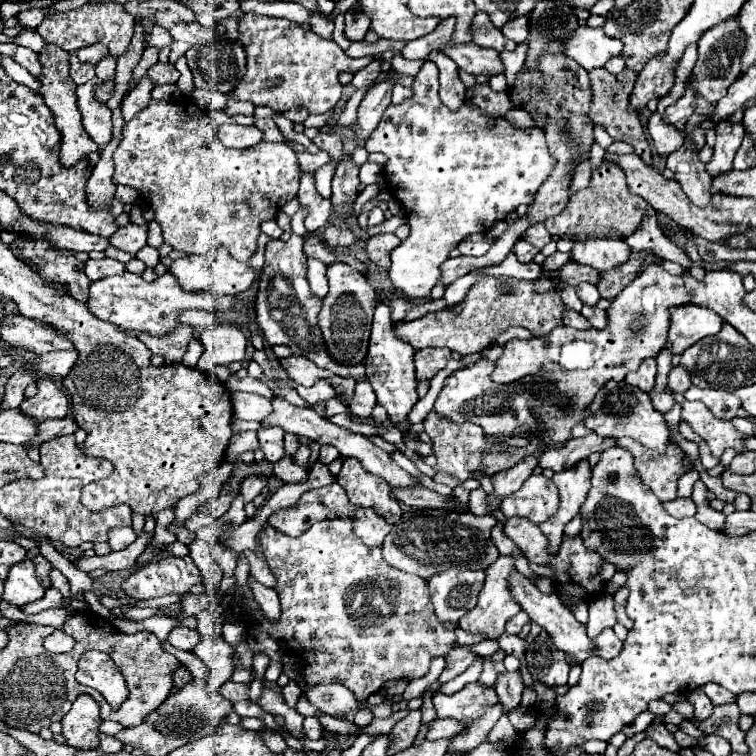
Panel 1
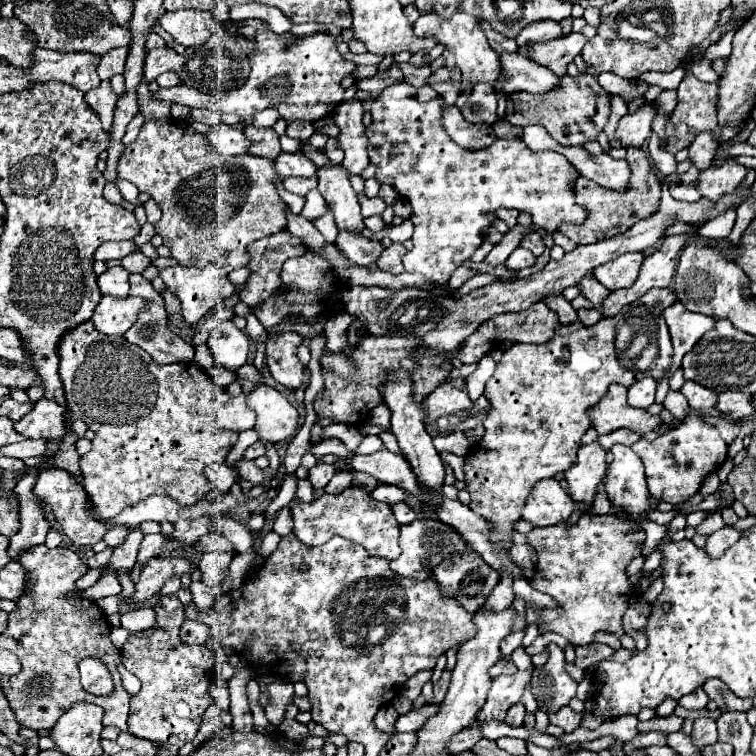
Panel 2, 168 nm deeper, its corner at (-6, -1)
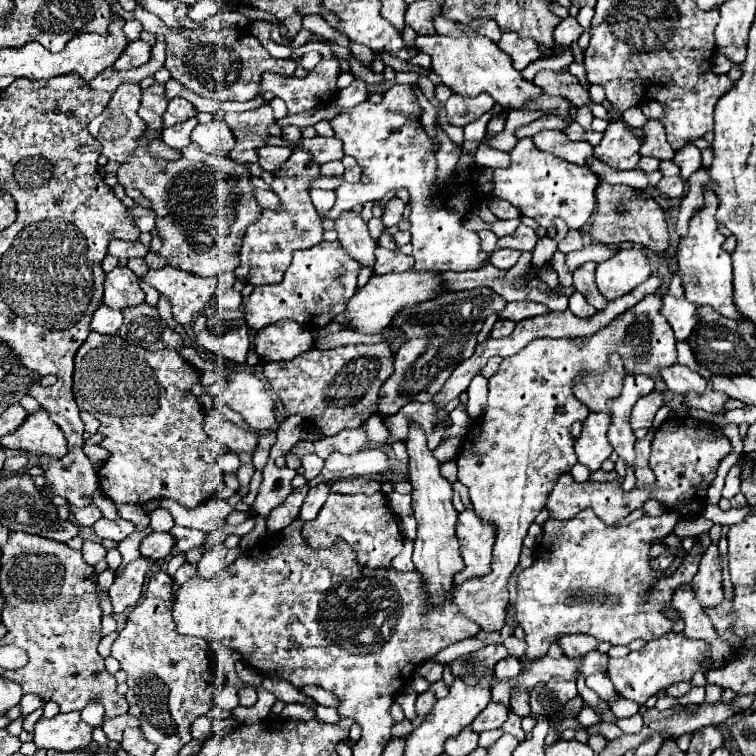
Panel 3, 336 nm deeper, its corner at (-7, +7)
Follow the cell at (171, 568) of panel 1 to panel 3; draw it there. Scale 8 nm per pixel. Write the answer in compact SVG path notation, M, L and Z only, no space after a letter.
M139 557L137 561L131 561L121 573L115 575L115 581L109 589L113 613L121 613L127 607L137 605L141 597L141 587L143 587L143 575L153 567L153 561Z

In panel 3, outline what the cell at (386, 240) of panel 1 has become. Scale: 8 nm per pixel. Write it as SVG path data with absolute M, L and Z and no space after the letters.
M377 247L375 255L377 255L375 275L387 275L387 273L395 273L395 271L409 271L409 269L413 269L413 259L409 255L403 255L401 251L393 253L389 249Z

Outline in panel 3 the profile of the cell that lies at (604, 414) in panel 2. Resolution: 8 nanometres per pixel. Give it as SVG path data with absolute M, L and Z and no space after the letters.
M609 355L609 371L601 375L587 375L585 379L575 379L573 393L575 397L589 407L589 411L609 413L607 401L615 399L621 391L621 379L625 369L619 355Z

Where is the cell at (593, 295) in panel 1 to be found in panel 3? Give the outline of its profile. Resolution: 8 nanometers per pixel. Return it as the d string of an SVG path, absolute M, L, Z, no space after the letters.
M585 263L583 267L577 267L577 271L573 271L573 287L575 291L583 293L583 297L587 299L589 305L593 305L597 311L607 307L607 299L597 291L595 279L593 279L593 271L595 271L595 263Z

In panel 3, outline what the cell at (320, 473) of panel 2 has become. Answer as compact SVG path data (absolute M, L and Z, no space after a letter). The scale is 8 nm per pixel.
M325 483L317 485L315 489L309 489L307 499L305 499L303 507L301 507L299 519L301 519L301 521L311 521L313 517L317 517L319 509L323 507L323 503L325 503L327 497L329 497L329 485L325 485Z

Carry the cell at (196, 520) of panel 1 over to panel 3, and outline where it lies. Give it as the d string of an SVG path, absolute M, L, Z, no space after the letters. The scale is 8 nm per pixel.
M161 508L150 514L150 523L153 531L156 532L167 532L175 525L170 513Z

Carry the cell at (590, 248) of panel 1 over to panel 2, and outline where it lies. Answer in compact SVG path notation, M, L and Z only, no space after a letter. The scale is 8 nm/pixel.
M624 253L614 261L608 261L592 271L592 275L610 291L630 287L640 271L644 255L642 253Z

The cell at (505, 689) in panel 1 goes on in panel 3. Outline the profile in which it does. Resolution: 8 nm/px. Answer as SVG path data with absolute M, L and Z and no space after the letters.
M513 711L509 713L509 717L507 717L507 721L505 721L505 725L503 725L501 729L503 729L505 733L513 735L519 743L525 741L525 733L523 733L523 729L521 729L521 717L517 717Z

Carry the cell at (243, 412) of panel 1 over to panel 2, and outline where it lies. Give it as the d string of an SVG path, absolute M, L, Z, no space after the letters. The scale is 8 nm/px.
M240 393L238 397L232 397L222 409L220 409L220 421L226 429L232 431L244 431L252 429L256 423L256 413L246 403L246 393Z

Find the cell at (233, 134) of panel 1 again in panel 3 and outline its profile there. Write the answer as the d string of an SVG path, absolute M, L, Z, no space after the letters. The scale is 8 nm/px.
M213 119L205 125L197 125L191 133L191 141L195 141L201 147L201 151L207 151L217 157L227 157L235 143L229 127L217 119Z

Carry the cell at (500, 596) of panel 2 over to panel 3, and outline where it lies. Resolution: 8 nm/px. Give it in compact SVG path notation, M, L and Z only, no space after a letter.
M653 293L647 295L641 303L633 309L623 313L621 317L613 319L607 327L597 331L591 337L583 337L583 347L577 347L575 339L535 339L523 351L513 357L503 359L499 371L489 379L489 405L487 411L469 427L467 435L463 437L463 455L473 457L457 457L459 465L459 481L469 489L471 505L477 515L497 529L497 539L493 545L493 559L491 559L491 573L483 575L481 579L467 579L461 587L453 587L453 603L457 603L459 611L473 619L481 627L481 631L499 631L505 625L505 607L509 605L507 581L513 569L519 565L519 553L523 547L523 539L527 529L545 507L545 499L553 489L553 483L573 469L577 463L577 455L573 451L575 439L571 437L571 425L575 421L583 421L589 415L589 409L573 395L573 379L583 377L587 373L601 373L607 371L607 357L609 353L617 351L625 363L627 371L655 375L663 367L671 367L677 363L675 351L675 337L673 329L659 313L661 295Z

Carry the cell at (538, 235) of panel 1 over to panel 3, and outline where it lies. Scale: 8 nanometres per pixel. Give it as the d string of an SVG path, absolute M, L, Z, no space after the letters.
M519 225L517 231L515 231L513 235L507 235L507 237L503 237L503 239L498 239L496 248L517 249L517 251L533 251L535 243L537 243L537 235L535 235L535 231L533 231L531 227L527 227L527 225Z

